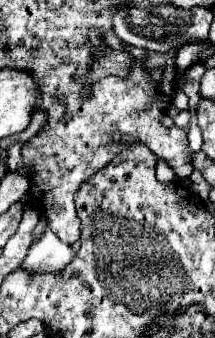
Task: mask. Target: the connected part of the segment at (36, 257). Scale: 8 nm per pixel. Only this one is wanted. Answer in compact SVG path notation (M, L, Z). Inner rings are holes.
M49 228L43 238L31 244L29 254L23 262L27 272L57 272L63 270L75 258L75 250L69 244L63 244Z

